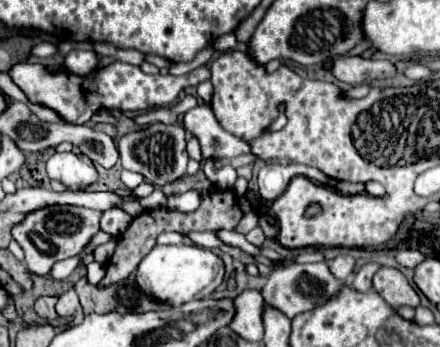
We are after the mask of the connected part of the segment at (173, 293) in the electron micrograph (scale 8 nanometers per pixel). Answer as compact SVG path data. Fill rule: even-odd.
M184 236L182 245L155 245L137 267L139 287L143 287L143 291L147 291L153 299L173 307L211 297L225 279L223 261L211 249L203 249L190 241L185 242L185 239Z

